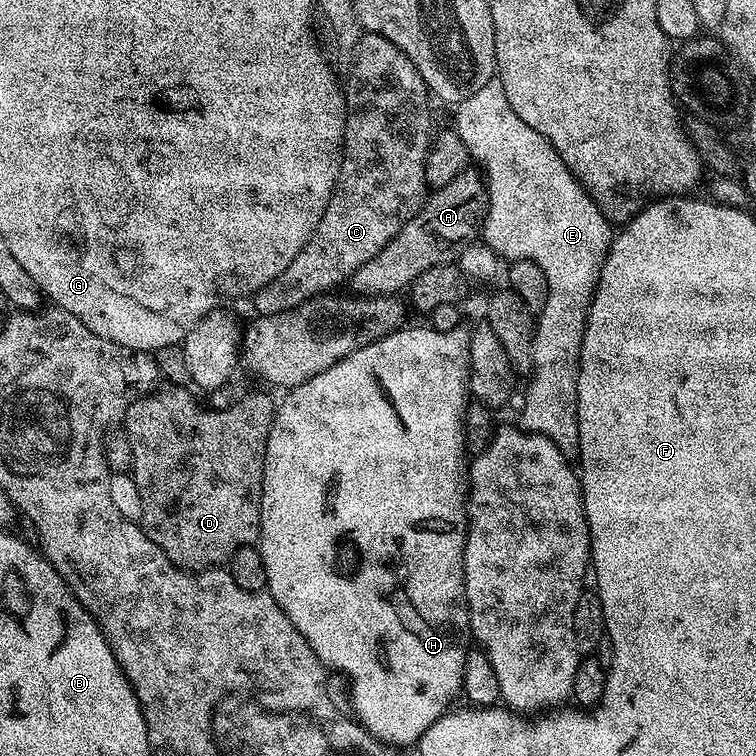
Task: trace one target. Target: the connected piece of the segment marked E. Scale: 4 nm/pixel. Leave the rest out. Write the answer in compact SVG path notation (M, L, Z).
M498 78L486 82L478 94L470 94L466 102L455 105L454 131L460 135L469 157L478 165L488 190L488 212L484 216L483 243L492 248L504 262L529 260L546 274L548 297L546 306L538 313L536 326L536 361L530 373L528 389L524 392L524 409L519 423L529 432L537 432L559 448L576 450L580 447L578 434L578 370L588 307L600 277L600 268L612 243L614 228L590 194L576 180L575 174L562 162L558 150L538 130L533 130L510 110L506 90Z

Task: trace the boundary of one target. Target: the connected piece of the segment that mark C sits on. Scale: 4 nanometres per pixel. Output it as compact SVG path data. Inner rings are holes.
M364 32L354 50L354 68L346 83L348 85L343 85L342 91L348 113L344 127L344 157L340 164L352 164L352 160L380 160L380 164L384 164L384 160L396 160L396 124L412 124L412 96L416 96L416 180L342 180L336 176L336 185L326 206L326 214L322 214L322 222L309 238L303 252L294 258L294 262L290 262L290 266L286 266L286 270L282 270L282 274L278 274L278 278L274 278L274 282L266 282L266 286L262 286L262 290L251 297L250 304L257 308L255 311L261 316L289 312L291 308L299 308L308 300L331 293L335 284L343 285L352 277L354 270L362 266L362 262L370 262L370 258L374 258L374 254L378 254L386 242L395 238L407 220L418 214L429 195L424 163L434 132L432 108L428 105L428 87L426 82L422 82L422 74L418 74L414 62L410 62L410 58L406 58L406 54L402 54L394 42L373 32Z

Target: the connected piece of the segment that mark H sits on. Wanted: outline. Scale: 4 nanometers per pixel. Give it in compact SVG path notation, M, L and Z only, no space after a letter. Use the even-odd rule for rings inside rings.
M431 326L424 328L401 327L399 330L376 340L373 344L362 346L354 350L349 356L344 356L330 370L322 370L322 374L314 374L306 382L302 382L296 388L289 388L283 393L284 401L279 401L276 416L270 426L270 438L266 442L266 462L264 463L264 481L262 482L262 522L260 523L260 538L258 547L262 554L262 562L266 562L266 591L282 606L286 618L298 626L298 634L310 642L314 654L329 669L337 668L340 672L345 672L352 679L352 700L356 703L355 715L359 723L369 732L374 739L381 740L383 744L393 746L405 746L404 744L415 745L442 718L444 713L453 707L452 704L461 695L464 686L464 664L468 660L470 651L470 633L468 630L468 604L464 600L464 543L468 533L468 486L466 483L466 453L464 451L464 412L470 403L470 393L468 390L468 336L462 334L437 334Z

